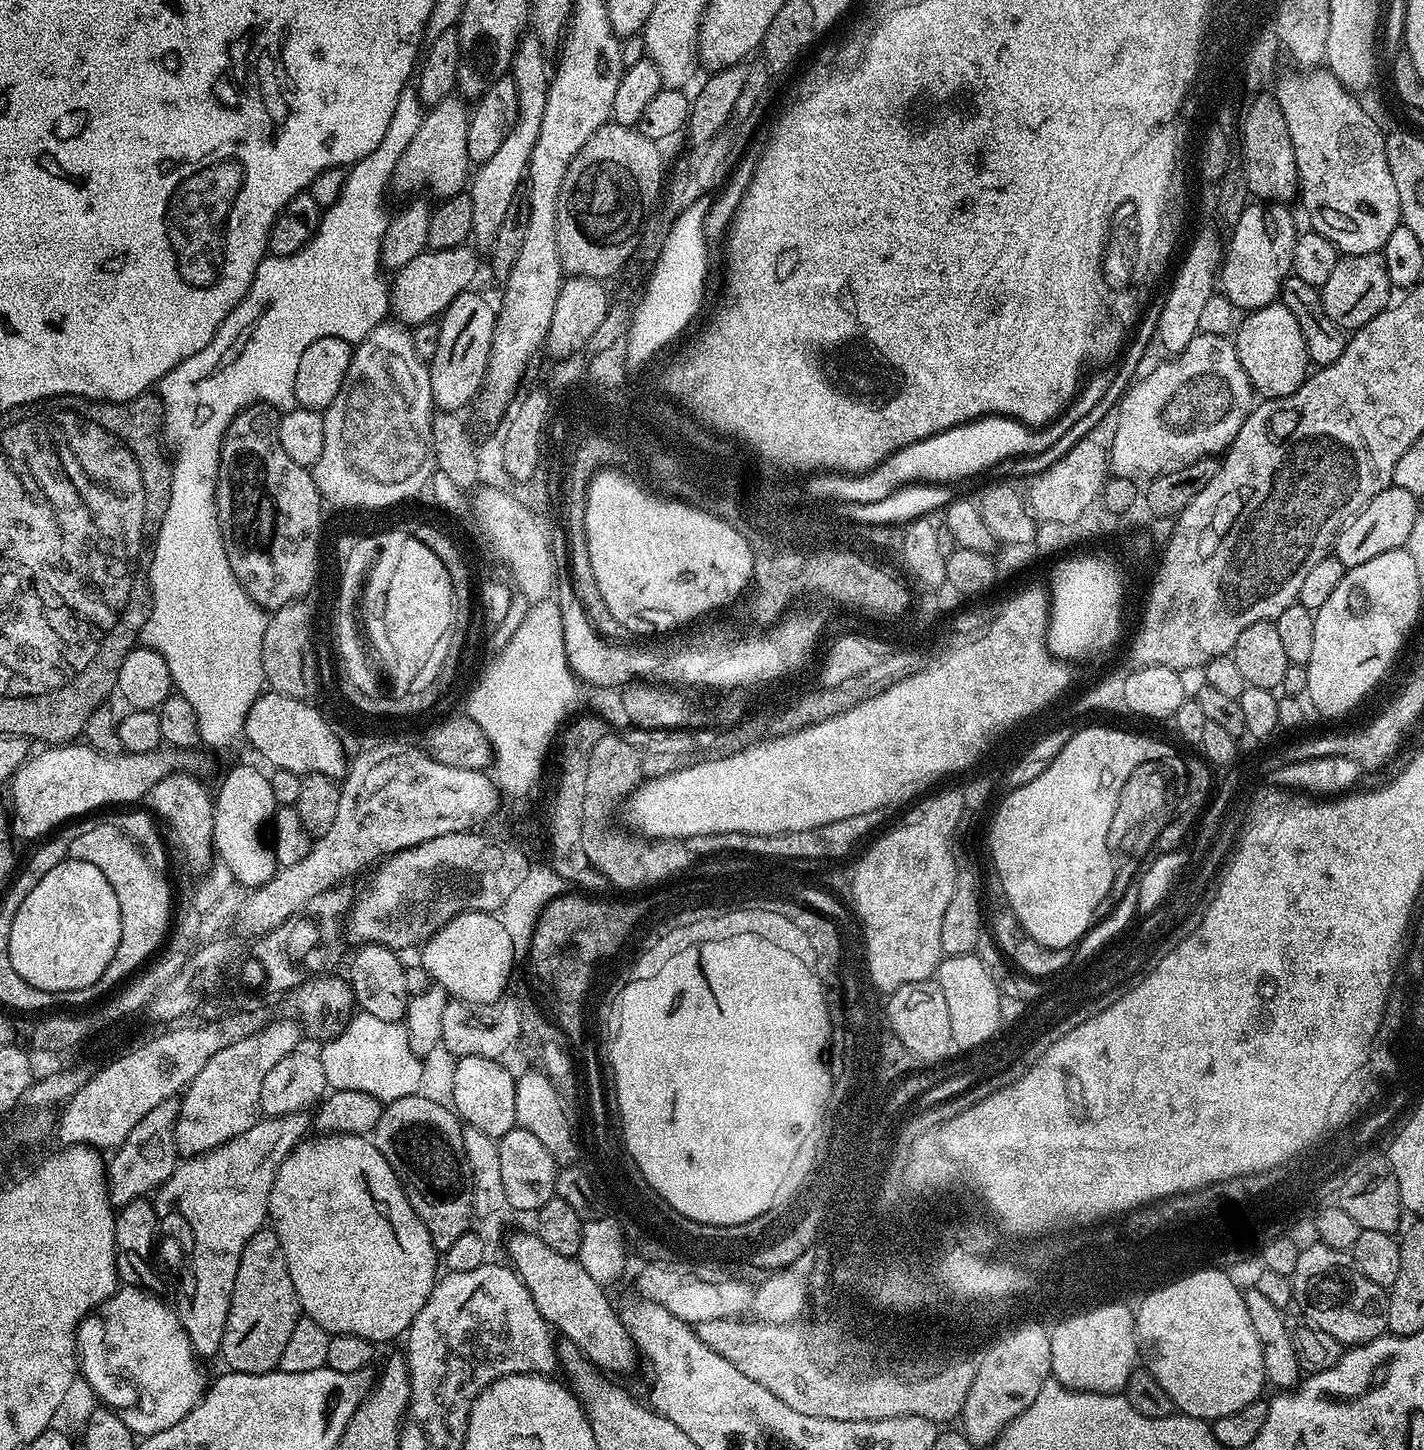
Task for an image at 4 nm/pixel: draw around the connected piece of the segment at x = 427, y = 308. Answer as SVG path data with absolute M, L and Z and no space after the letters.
M467 243L460 244L450 250L433 248L420 252L406 266L402 266L390 280L390 308L395 319L405 326L435 321L443 316L445 310L458 298L458 294L469 291L473 287L472 279L480 268L480 260L476 257L477 249L468 248Z

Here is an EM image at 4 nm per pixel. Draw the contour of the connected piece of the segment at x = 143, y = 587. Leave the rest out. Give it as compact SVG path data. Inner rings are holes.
M146 391L133 400L89 400L86 396L50 396L47 400L32 403L40 412L68 412L100 432L108 432L136 464L140 472L140 492L144 492L144 512L140 512L140 548L136 548L136 564L132 564L132 588L140 592L140 612L152 611L152 594L148 582L148 565L152 563L152 549L156 547L156 536L164 521L172 489L172 460L162 443L164 404L159 395ZM165 452L165 453L164 453ZM168 455L168 456L167 456Z

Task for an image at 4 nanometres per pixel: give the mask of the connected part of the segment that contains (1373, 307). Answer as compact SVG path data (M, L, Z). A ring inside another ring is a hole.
M1380 252L1357 256L1341 255L1330 278L1326 278L1324 287L1320 289L1320 297L1326 314L1330 314L1330 322L1345 330L1355 330L1370 322L1370 318L1389 307L1392 295L1394 296L1394 289L1390 274L1386 272L1386 262Z

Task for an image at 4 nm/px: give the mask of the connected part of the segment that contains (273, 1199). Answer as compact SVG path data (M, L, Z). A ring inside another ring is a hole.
M349 1132L339 1134L316 1134L305 1138L289 1152L288 1157L276 1171L274 1186L270 1190L268 1199L268 1220L274 1229L278 1242L282 1246L282 1254L286 1258L286 1266L290 1270L290 1282L294 1282L294 1290L298 1294L301 1313L309 1316L322 1330L331 1335L358 1334L358 1338L366 1338L373 1345L380 1346L383 1340L392 1340L395 1336L403 1337L414 1322L418 1310L426 1306L426 1298L430 1298L432 1287L436 1285L438 1271L438 1253L436 1247L430 1242L430 1234L426 1226L414 1214L410 1202L400 1185L400 1179L394 1174L390 1162L376 1149L367 1135L352 1136Z

